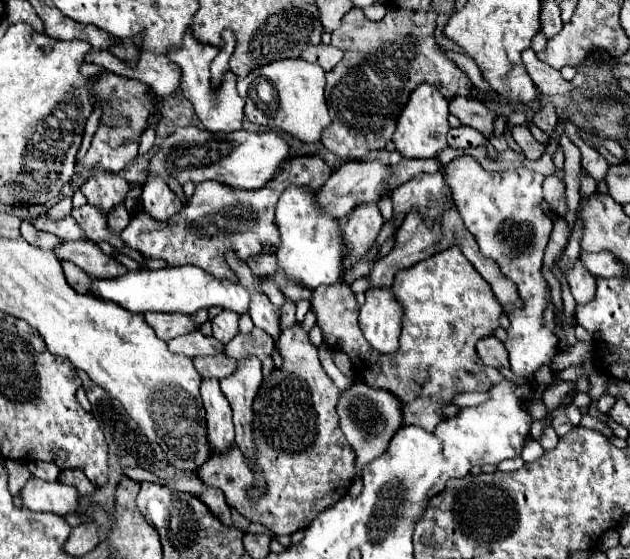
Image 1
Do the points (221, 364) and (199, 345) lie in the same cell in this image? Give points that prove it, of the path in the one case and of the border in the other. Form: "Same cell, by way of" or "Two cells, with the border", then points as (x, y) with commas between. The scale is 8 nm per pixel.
Two cells, with the border (192, 358), (198, 356), (218, 355), (219, 353), (223, 353)

